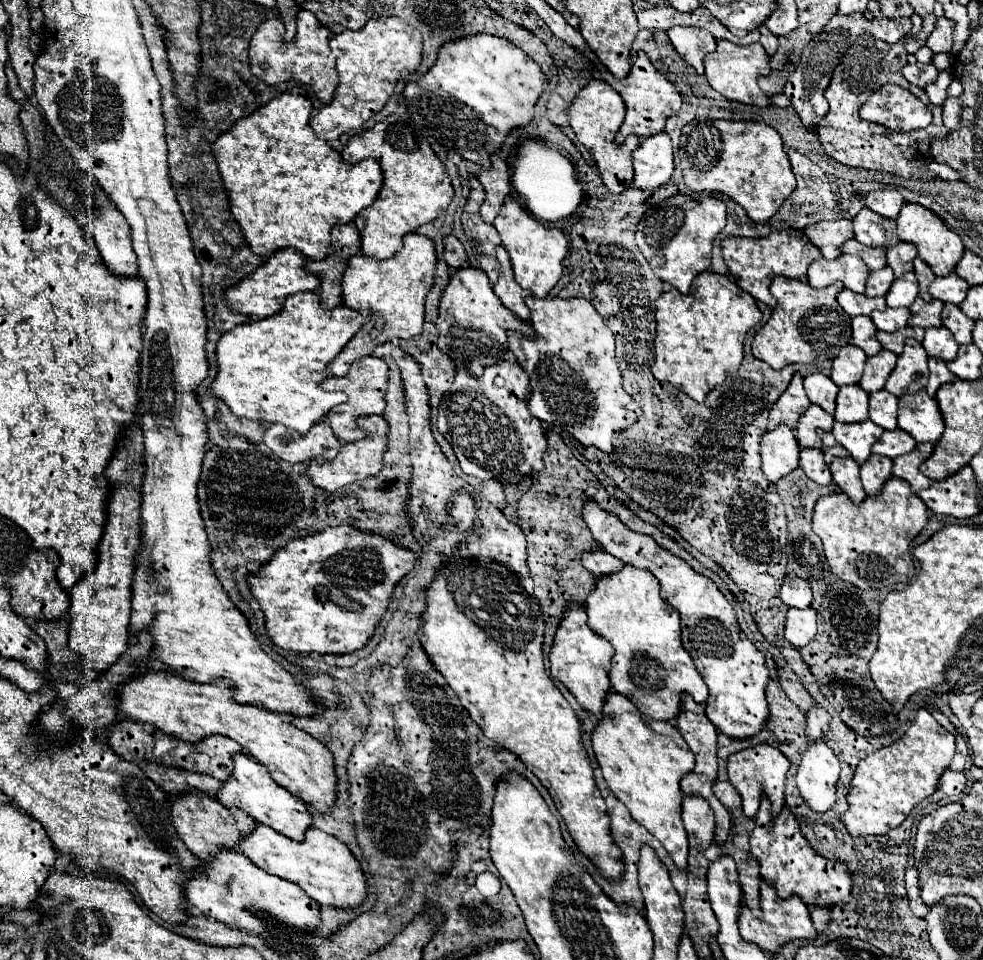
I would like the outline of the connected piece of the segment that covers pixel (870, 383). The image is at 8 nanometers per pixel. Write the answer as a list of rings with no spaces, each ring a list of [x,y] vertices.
[[[880,350],[876,356],[868,358],[866,360],[866,368],[864,368],[864,374],[860,378],[860,388],[866,390],[868,394],[872,392],[878,392],[884,388],[890,372],[894,370],[896,366],[896,354],[894,352],[888,352],[888,350]]]

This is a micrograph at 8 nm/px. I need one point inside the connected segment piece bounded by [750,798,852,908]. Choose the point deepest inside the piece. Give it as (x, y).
(787, 863)

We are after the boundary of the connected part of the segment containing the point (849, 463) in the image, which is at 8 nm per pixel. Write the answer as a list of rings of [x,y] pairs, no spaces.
[[[834,458],[830,464],[830,472],[834,478],[834,484],[840,486],[842,492],[848,494],[848,498],[856,504],[860,504],[866,498],[866,492],[860,482],[860,466],[856,460],[848,458]]]

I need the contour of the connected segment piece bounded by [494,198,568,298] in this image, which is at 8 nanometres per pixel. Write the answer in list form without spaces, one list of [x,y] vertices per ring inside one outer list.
[[[508,198],[504,202],[500,214],[494,220],[494,226],[502,238],[502,246],[510,256],[516,282],[522,288],[530,290],[536,298],[546,298],[562,276],[562,262],[568,252],[566,236],[558,228],[550,228],[544,222],[530,216],[530,212],[522,208],[514,198]]]

